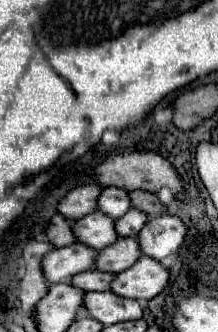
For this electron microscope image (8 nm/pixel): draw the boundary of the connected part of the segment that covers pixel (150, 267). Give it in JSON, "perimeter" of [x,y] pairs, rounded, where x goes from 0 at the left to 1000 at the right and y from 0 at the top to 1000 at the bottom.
{"perimeter":[[[642,771],[606,807],[523,831],[505,873],[560,898],[688,904],[743,880],[761,849],[771,813],[734,789],[679,771]]]}

